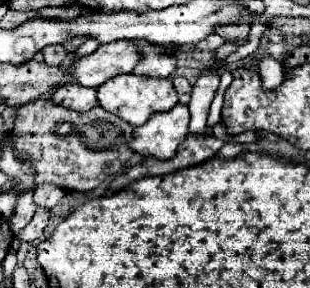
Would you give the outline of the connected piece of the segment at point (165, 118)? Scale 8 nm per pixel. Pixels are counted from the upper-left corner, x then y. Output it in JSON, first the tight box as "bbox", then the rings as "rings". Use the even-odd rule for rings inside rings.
{"bbox":[129,104,189,160],"rings":[[[177,104],[169,112],[153,114],[149,120],[133,130],[129,148],[141,156],[169,160],[175,156],[177,146],[189,134],[189,108]]]}

